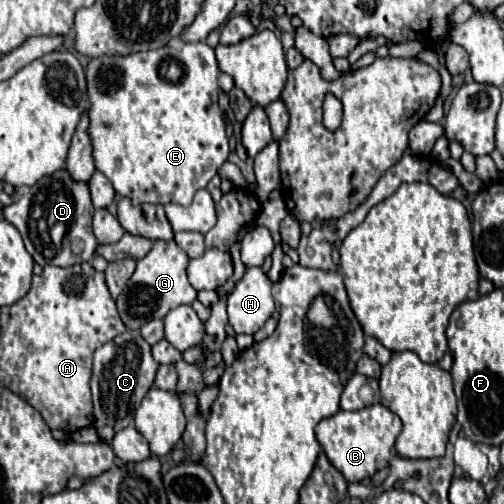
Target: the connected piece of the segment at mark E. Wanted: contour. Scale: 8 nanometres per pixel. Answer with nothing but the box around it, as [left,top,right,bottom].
[85,42,229,204]

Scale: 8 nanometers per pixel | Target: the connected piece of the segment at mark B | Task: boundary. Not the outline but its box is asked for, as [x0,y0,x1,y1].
[315,404,401,482]

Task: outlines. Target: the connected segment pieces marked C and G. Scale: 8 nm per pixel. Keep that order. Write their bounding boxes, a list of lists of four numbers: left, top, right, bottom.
[[91,332,159,432],[117,240,197,328]]

